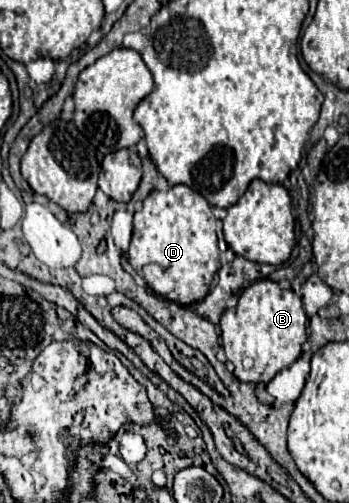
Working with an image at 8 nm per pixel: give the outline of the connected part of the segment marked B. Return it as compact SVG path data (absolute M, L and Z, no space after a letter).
M269 278L257 280L243 290L235 308L221 316L221 346L227 360L235 366L235 376L241 382L269 382L279 370L291 366L299 354L301 344L307 340L305 310L302 300L293 290L283 290Z

